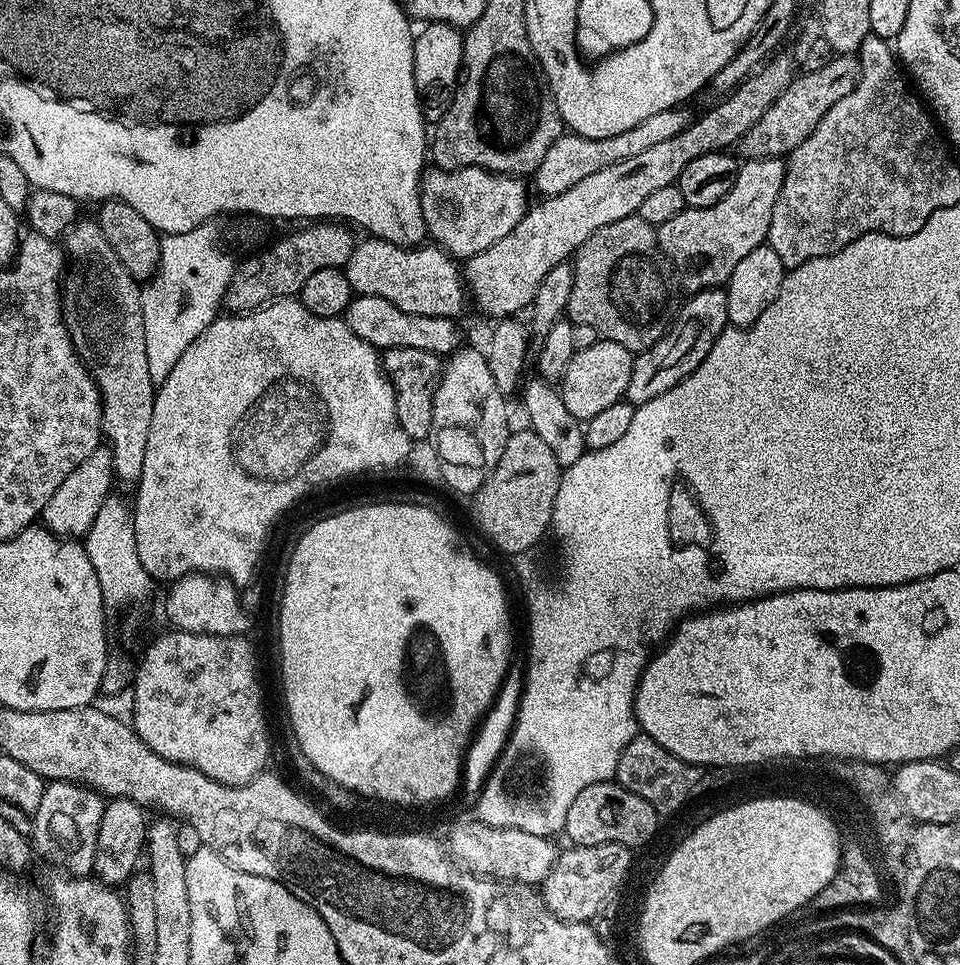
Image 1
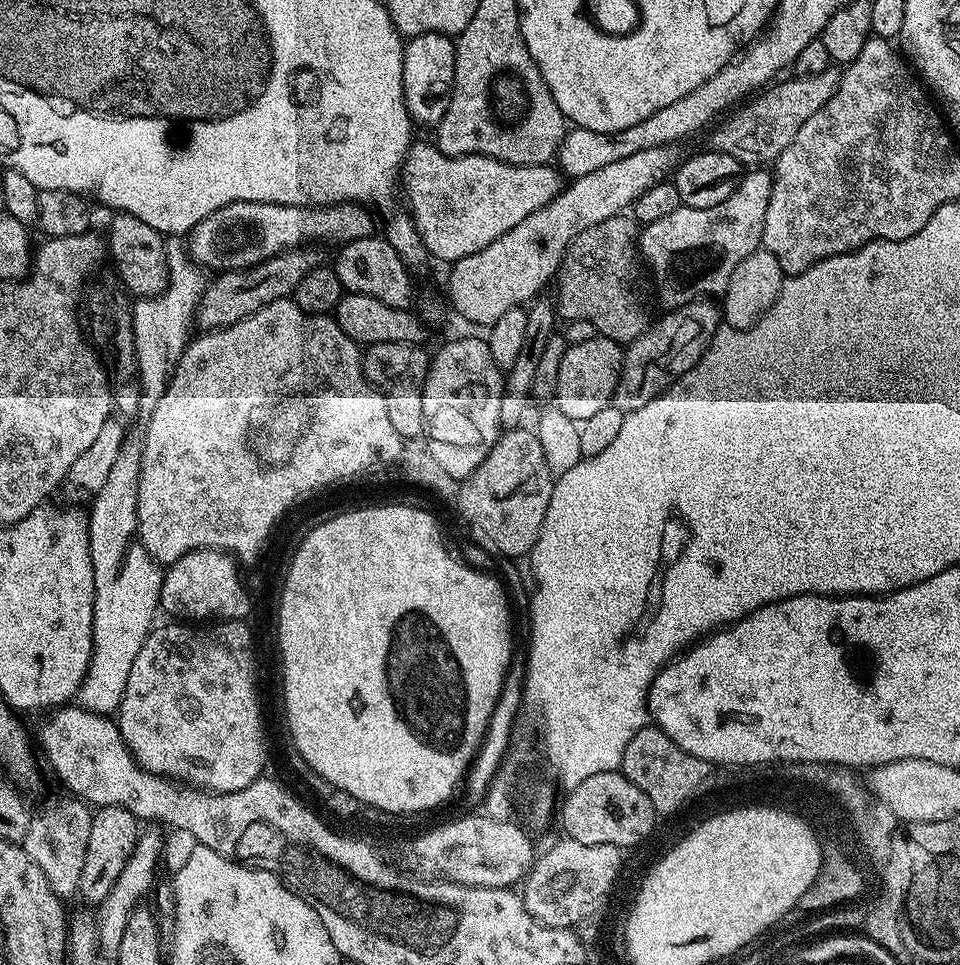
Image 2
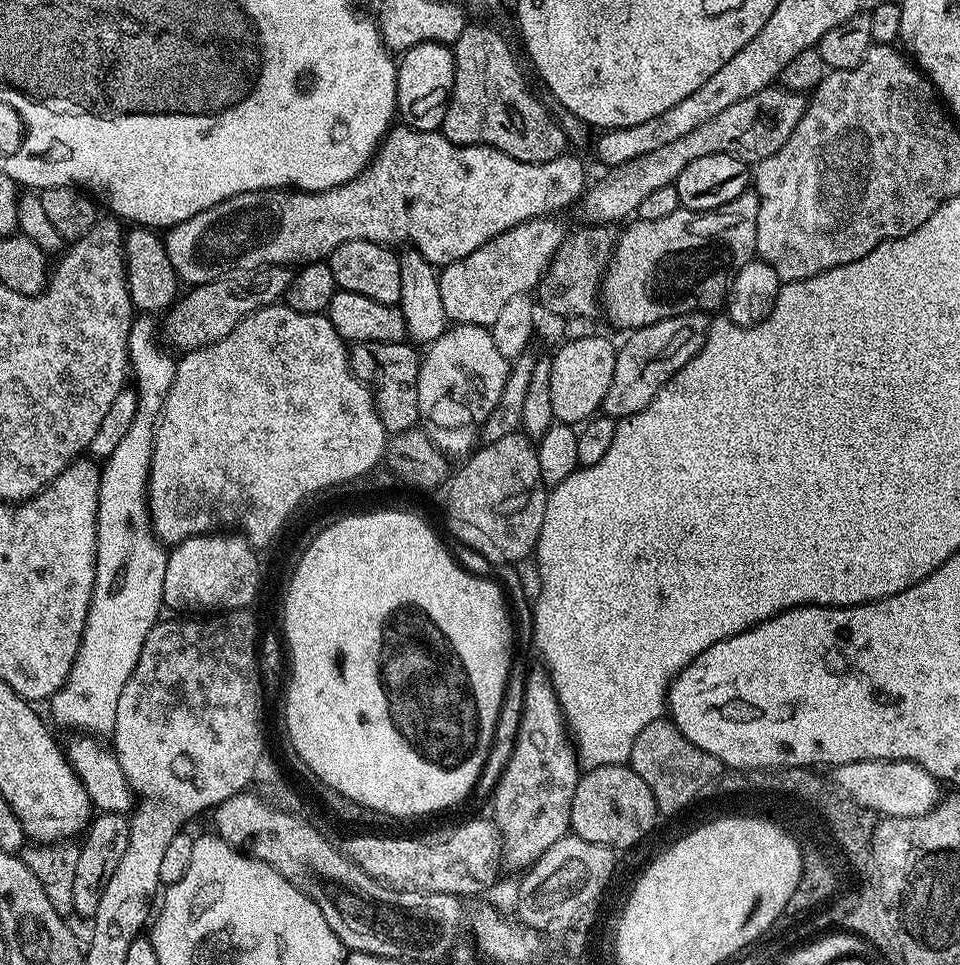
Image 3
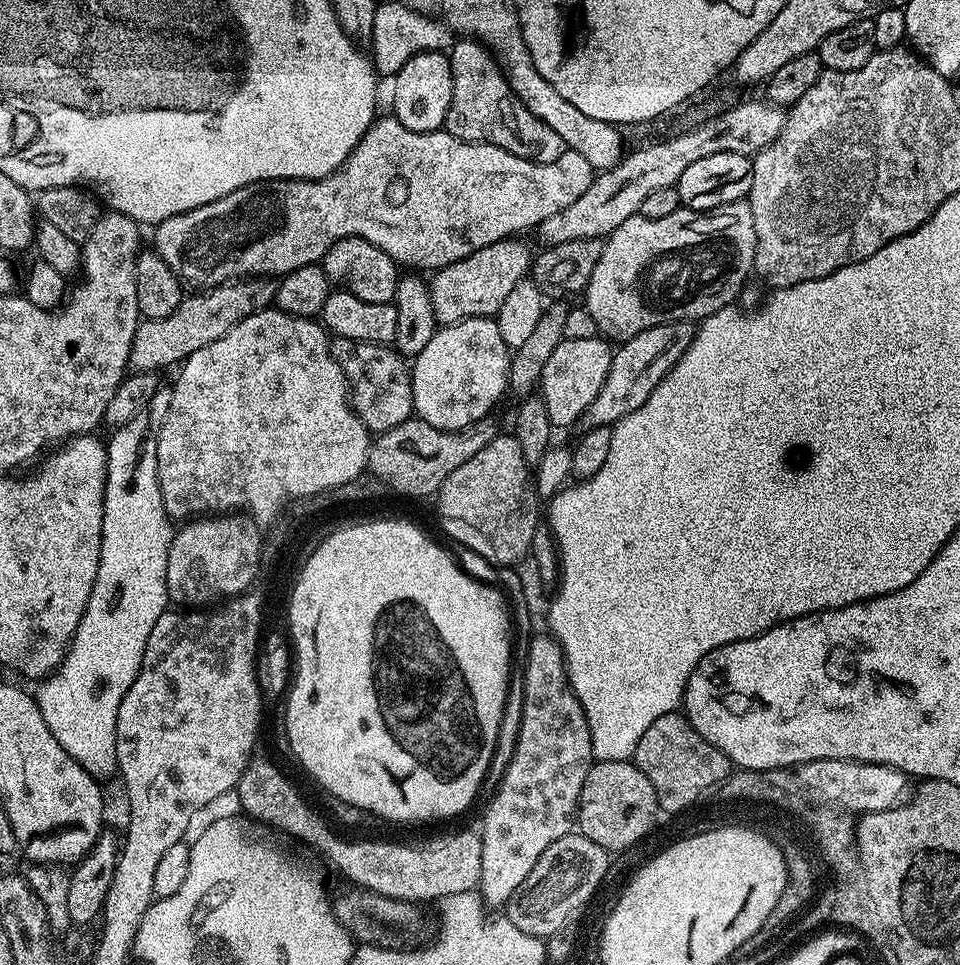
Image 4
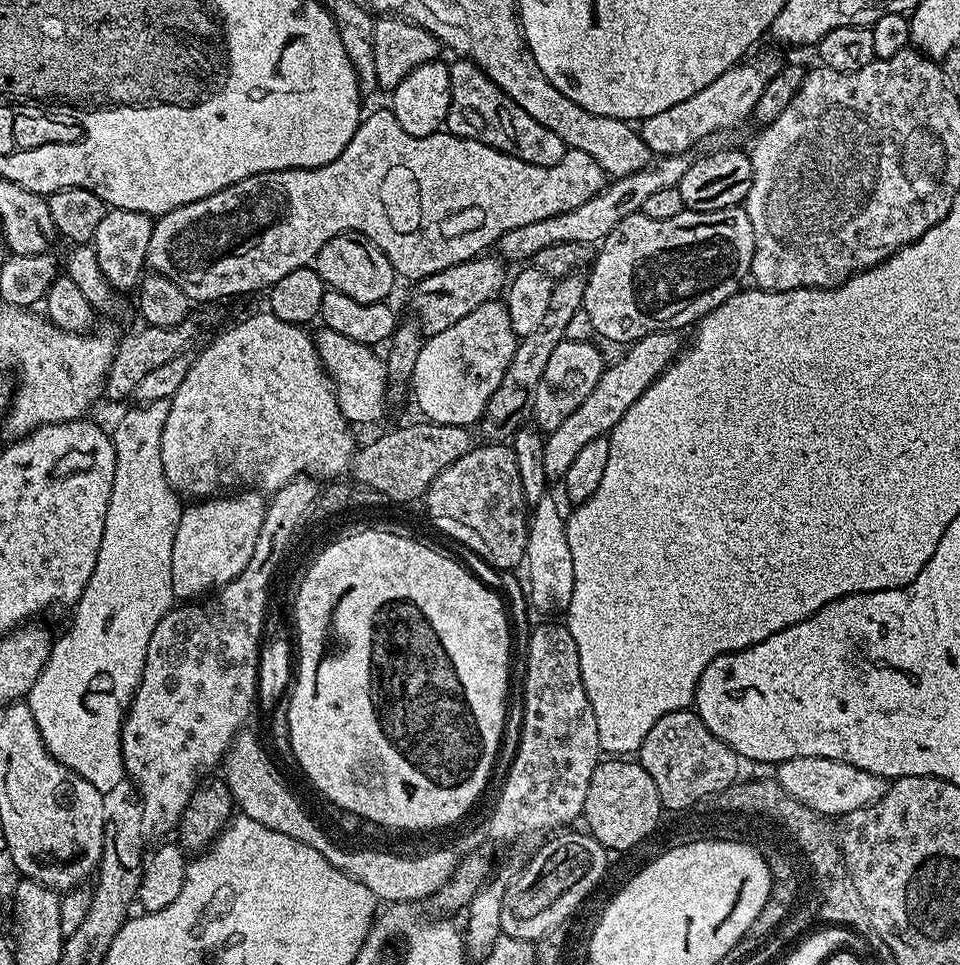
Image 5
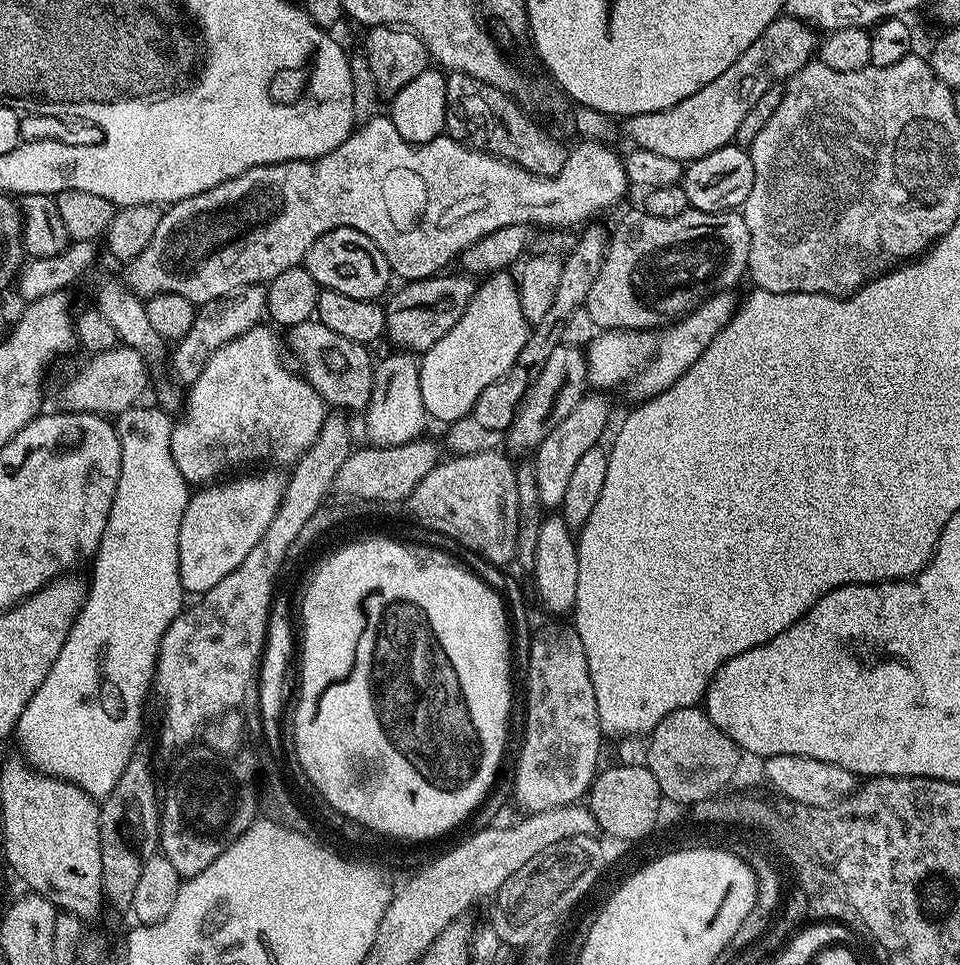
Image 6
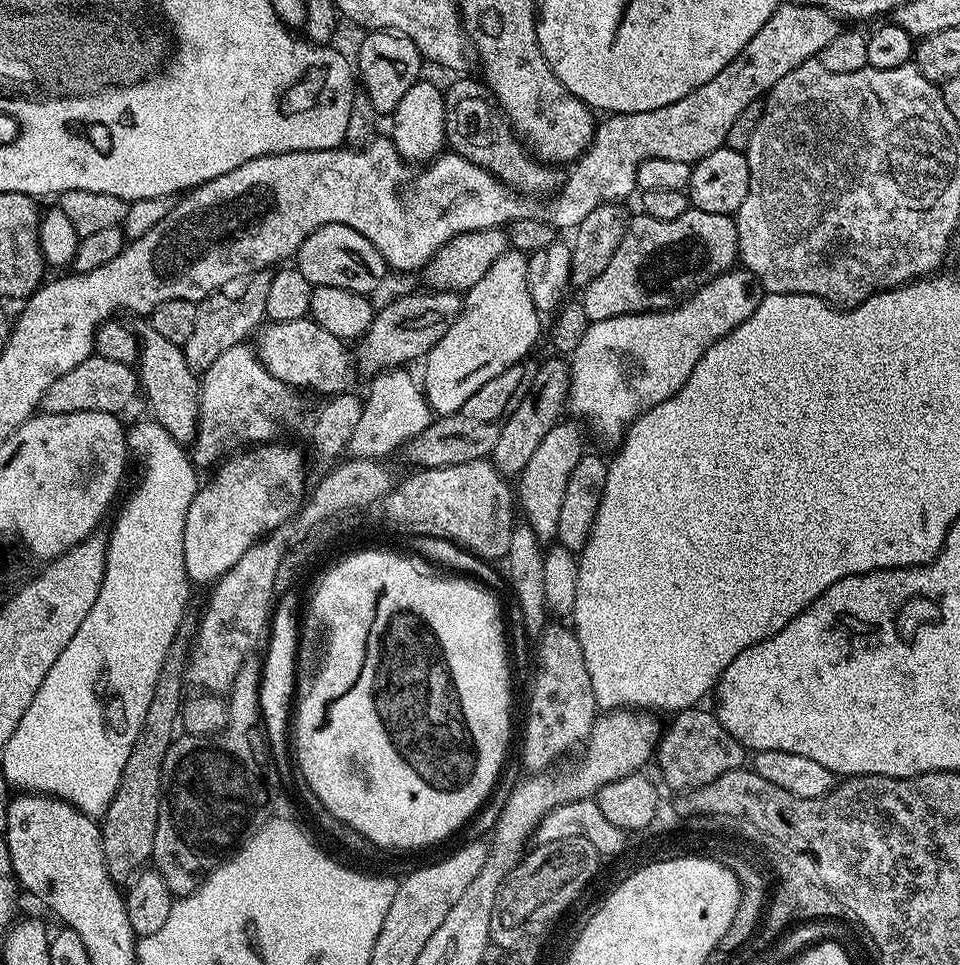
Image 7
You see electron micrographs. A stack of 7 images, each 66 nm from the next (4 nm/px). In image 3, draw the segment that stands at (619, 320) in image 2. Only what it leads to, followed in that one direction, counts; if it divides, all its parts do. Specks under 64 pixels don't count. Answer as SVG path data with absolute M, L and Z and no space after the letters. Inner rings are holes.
M588 224L583 227L565 235L562 246L558 246L538 285L545 310L553 312L559 318L597 315L600 284L604 280L604 271L612 260L612 252L616 249L618 232L612 224Z

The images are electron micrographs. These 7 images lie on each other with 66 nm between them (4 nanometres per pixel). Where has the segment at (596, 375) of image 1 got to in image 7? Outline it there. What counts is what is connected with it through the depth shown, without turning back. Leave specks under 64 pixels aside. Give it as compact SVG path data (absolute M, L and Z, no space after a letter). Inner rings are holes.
M563 359L548 360L536 372L536 377L531 377L526 391L521 398L521 404L510 414L509 420L502 429L491 452L490 459L493 466L505 478L519 477L520 471L530 462L534 450L538 450L538 442L550 434L555 424L561 423L568 403L568 378L570 368Z

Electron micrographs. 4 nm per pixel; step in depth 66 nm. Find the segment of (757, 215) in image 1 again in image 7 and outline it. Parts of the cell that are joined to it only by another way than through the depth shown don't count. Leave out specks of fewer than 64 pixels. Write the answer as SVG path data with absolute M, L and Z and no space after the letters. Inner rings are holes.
M689 207L686 214L670 222L650 218L643 214L633 215L628 221L628 229L614 250L606 270L598 274L582 289L582 303L589 321L618 318L635 312L662 312L665 308L675 308L681 300L693 296L706 282L710 282L723 272L732 271L740 255L738 230L732 216L710 214L706 210Z

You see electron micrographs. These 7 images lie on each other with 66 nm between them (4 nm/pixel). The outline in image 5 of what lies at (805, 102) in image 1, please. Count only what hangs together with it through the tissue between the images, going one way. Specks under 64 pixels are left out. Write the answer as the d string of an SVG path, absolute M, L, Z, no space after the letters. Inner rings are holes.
M687 155L662 156L651 166L638 170L634 174L626 174L611 182L605 183L602 191L594 194L590 202L582 202L574 210L566 210L562 214L554 214L550 218L542 218L542 222L530 222L526 226L517 226L515 230L506 230L498 242L498 256L501 261L531 261L546 246L558 246L558 242L578 242L589 246L599 245L630 214L640 211L642 202L650 198L658 190L670 190L679 185L682 174L686 174L690 163Z

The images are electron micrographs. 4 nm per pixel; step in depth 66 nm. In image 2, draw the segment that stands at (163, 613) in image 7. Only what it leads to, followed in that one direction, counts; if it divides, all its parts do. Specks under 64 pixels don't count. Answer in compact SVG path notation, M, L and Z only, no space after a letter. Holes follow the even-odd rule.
M169 247L168 250L168 285L162 294L140 298L132 304L132 333L136 351L136 376L140 386L141 421L147 422L152 417L158 398L172 380L174 370L188 347L193 335L196 308L206 287L205 269L201 268L183 247ZM129 435L125 439L122 450L118 450L114 467L110 469L110 475L106 478L106 486L102 486L102 490L98 490L91 497L92 512L87 513L94 566L94 626L92 627L92 661L78 693L78 704L88 712L112 714L119 709L122 694L126 690L126 678L130 678L130 666L134 666L134 658L138 658L138 650L142 650L142 642L146 642L149 632L152 631L154 627L152 619L158 616L160 607L164 572L161 565L150 558L150 554L142 546L140 537L136 534L138 478L143 450L144 441L139 435Z

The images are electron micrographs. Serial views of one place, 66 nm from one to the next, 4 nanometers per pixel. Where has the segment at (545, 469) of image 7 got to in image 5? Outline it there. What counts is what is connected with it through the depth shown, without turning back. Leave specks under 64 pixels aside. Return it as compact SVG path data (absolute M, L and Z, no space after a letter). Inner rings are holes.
M679 331L655 332L646 338L635 340L623 349L624 357L621 360L616 360L613 364L611 361L605 367L604 373L598 378L598 386L590 390L582 406L578 406L578 410L574 410L574 414L570 414L570 418L566 418L562 426L558 426L558 430L547 433L542 466L546 466L549 481L556 482L563 478L566 470L570 470L570 462L574 462L576 455L586 447L587 443L611 433L612 428L622 418L622 414L626 414L626 410L630 410L630 406L634 406L634 402L642 398L644 391L681 353L680 336Z

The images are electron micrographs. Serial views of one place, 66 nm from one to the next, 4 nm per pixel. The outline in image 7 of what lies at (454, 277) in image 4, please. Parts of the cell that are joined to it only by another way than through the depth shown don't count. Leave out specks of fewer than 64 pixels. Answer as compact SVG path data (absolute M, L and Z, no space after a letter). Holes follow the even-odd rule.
M423 291L408 292L390 301L381 312L379 309L373 315L367 332L360 337L354 348L355 367L359 371L361 368L365 377L371 378L388 368L411 365L411 360L419 361L427 356L438 338L442 338L442 334L454 326L454 318L458 318L462 307L461 297L454 292Z

